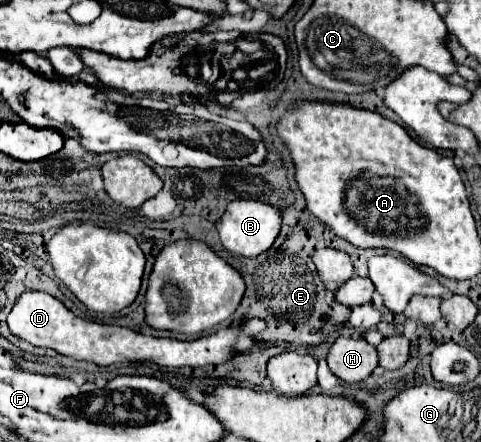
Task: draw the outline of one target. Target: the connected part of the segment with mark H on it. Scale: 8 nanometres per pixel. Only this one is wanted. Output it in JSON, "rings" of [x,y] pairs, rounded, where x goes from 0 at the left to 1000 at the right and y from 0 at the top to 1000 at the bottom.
{"rings":[[[701,762],[680,799],[680,826],[717,867],[763,857],[784,830],[784,794],[759,767]]]}

